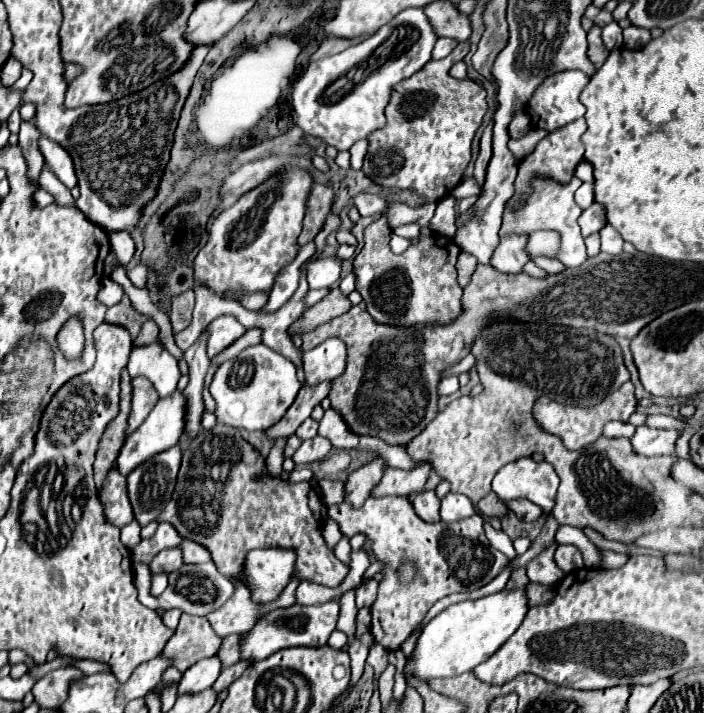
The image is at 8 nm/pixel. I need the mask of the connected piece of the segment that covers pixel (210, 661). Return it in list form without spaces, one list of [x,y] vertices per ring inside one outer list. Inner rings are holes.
[[[218,657],[200,659],[190,669],[184,671],[182,681],[178,683],[178,693],[200,693],[204,689],[210,689],[212,683],[218,679],[220,669],[222,665]]]

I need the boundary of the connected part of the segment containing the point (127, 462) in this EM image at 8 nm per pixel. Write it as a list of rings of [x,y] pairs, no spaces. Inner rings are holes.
[[[176,389],[170,397],[164,397],[164,399],[160,399],[156,403],[156,407],[146,417],[146,421],[122,445],[120,455],[116,459],[120,473],[128,475],[134,467],[138,467],[140,463],[144,463],[146,459],[150,459],[150,457],[154,457],[154,455],[170,449],[170,447],[178,445],[178,441],[182,437],[182,431],[184,431],[184,425],[186,425],[186,399],[184,399],[184,393]]]

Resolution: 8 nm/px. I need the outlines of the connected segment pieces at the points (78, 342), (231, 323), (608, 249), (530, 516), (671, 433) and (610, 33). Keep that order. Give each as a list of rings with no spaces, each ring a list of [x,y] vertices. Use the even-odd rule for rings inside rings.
[[[70,319],[66,323],[66,327],[58,335],[58,343],[60,343],[60,349],[64,351],[66,357],[74,357],[74,355],[78,357],[82,353],[84,335],[82,335],[82,327],[76,319]]]
[[[234,315],[216,317],[208,329],[210,329],[208,357],[216,357],[218,353],[222,353],[226,347],[230,347],[234,341],[238,341],[246,333],[246,329],[238,323]]]
[[[606,225],[602,231],[600,231],[600,241],[602,241],[602,251],[604,253],[620,253],[622,251],[622,245],[624,245],[624,239],[620,239],[620,235],[616,233],[616,229],[612,225]]]
[[[528,499],[508,501],[508,507],[510,507],[510,511],[514,511],[516,517],[522,519],[522,521],[536,521],[536,519],[542,515],[542,509],[540,509],[538,505],[534,505],[532,501],[528,501]]]
[[[640,425],[632,437],[632,447],[638,455],[674,455],[678,429],[650,429]]]
[[[612,21],[612,23],[608,23],[608,25],[602,27],[602,41],[608,47],[622,45],[622,29],[620,29],[620,25],[616,21]]]

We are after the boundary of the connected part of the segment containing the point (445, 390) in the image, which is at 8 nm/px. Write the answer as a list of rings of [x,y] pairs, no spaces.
[[[450,376],[449,378],[443,378],[438,386],[439,396],[447,396],[459,389],[459,380],[457,376]]]

